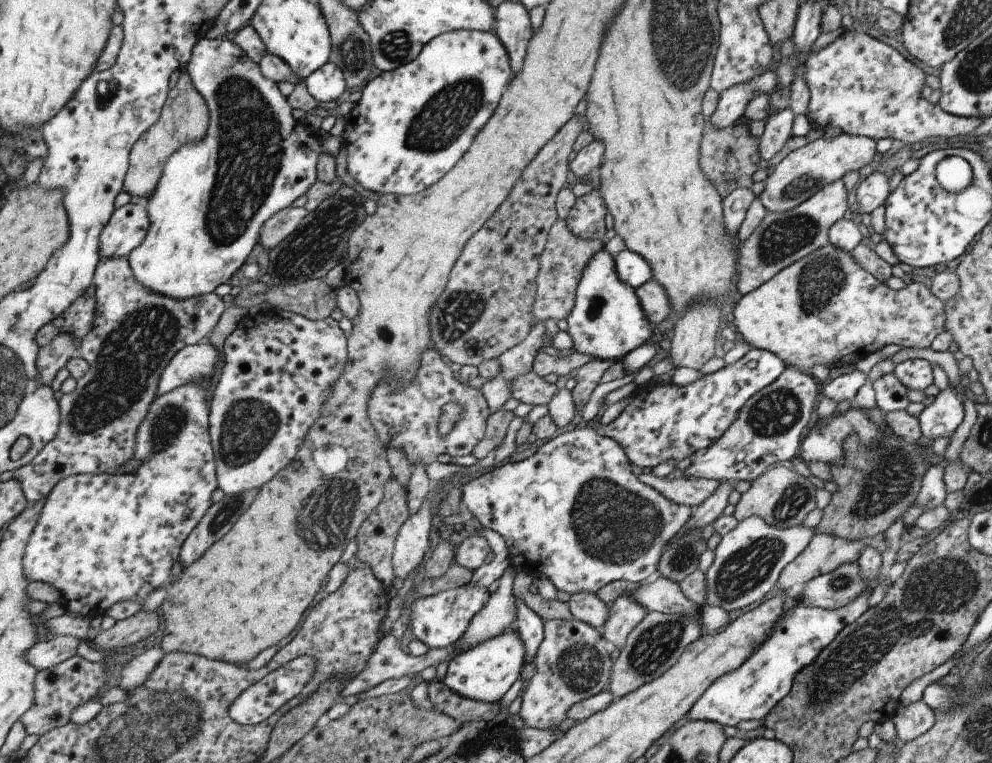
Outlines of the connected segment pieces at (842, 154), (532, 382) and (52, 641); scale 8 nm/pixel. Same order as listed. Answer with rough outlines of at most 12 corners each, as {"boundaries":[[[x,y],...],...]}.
{"boundaries":[[[842,132],[791,151],[764,179],[767,211],[789,210],[873,160]],[[530,369],[511,382],[510,397],[537,406],[557,391]],[[54,635],[37,641],[27,660],[37,671],[75,655],[78,638]]]}

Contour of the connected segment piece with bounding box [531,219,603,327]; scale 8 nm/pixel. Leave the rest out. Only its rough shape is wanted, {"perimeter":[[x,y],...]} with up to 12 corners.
{"perimeter":[[563,220],[539,255],[532,304],[539,320],[565,318],[583,267],[603,243]]}

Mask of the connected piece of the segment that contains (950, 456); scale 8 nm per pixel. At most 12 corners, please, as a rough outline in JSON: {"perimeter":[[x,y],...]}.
{"perimeter":[[964,396],[963,420],[943,451],[946,493],[961,490],[967,472],[958,454],[976,420],[975,403]]}

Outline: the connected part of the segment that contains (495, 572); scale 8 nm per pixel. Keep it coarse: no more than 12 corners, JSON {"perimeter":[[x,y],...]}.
{"perimeter":[[487,527],[493,559],[472,571],[467,588],[487,588],[509,566],[506,541]]}

